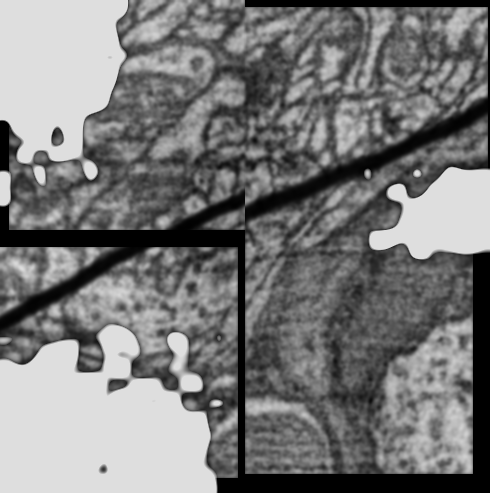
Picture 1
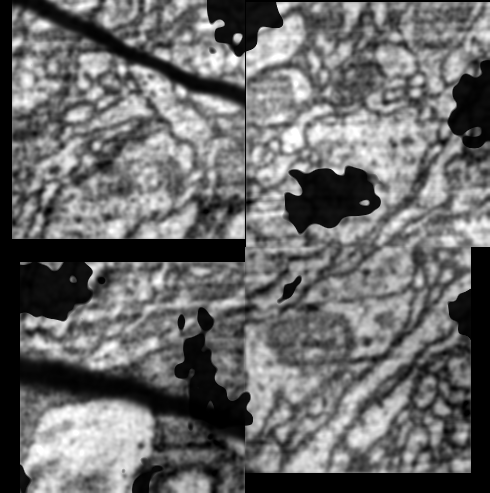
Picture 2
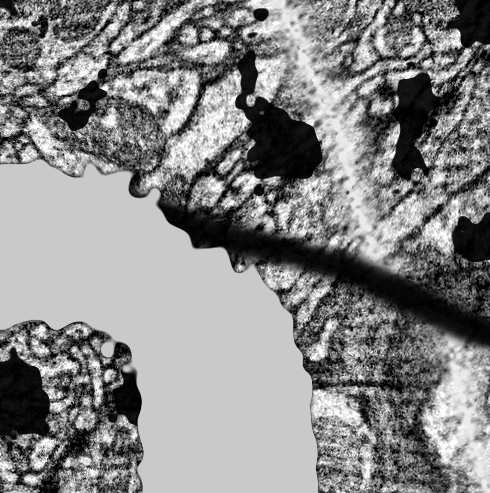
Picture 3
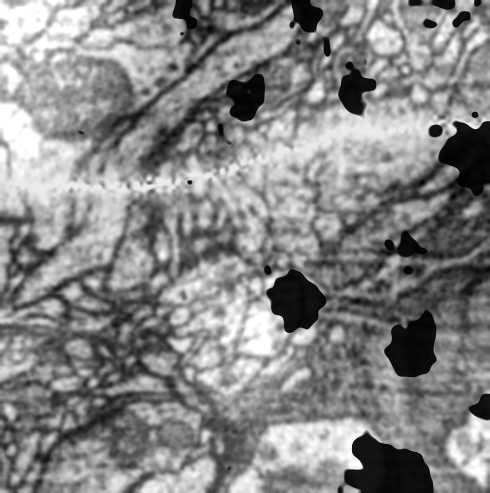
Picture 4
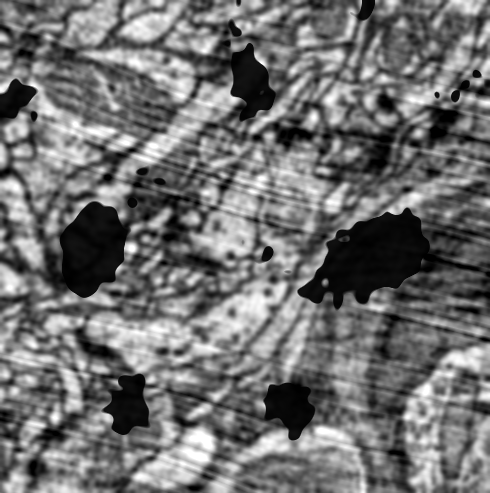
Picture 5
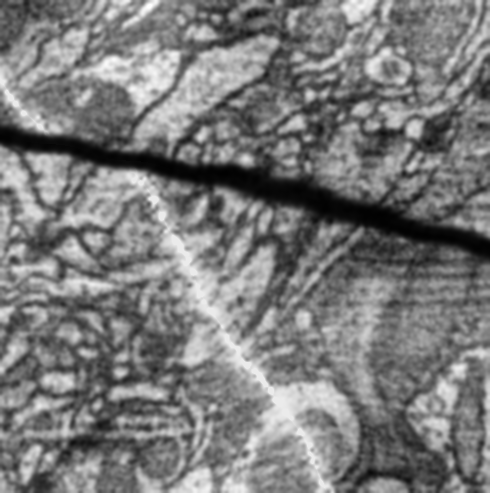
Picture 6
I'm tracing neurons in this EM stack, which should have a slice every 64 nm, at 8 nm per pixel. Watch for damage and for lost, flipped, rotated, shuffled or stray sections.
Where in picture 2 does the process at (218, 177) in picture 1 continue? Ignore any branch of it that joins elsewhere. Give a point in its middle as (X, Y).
(418, 442)

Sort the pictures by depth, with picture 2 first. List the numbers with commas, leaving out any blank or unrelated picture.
2, 4, 6, 3, 5, 1

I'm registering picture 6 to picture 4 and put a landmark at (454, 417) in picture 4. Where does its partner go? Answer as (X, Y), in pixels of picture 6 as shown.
(429, 385)

